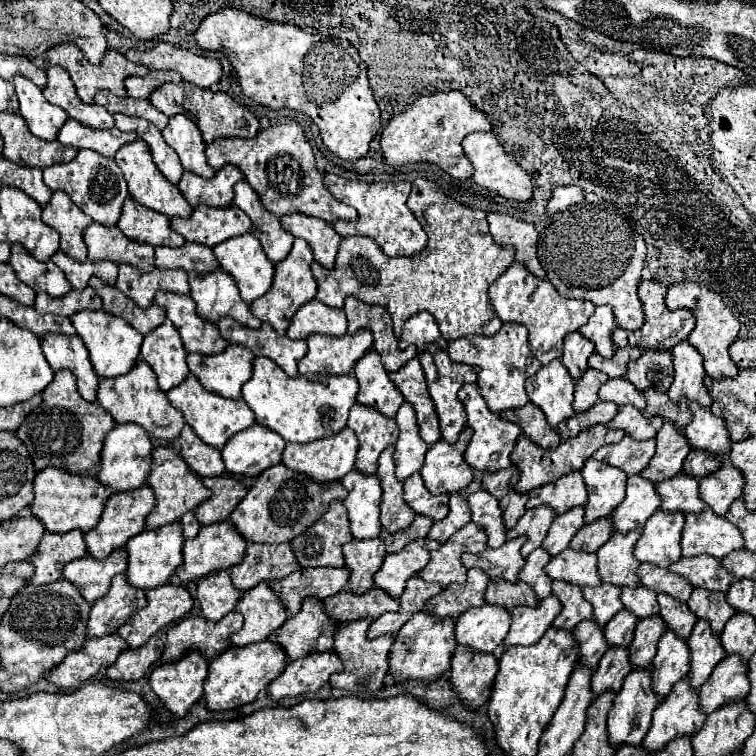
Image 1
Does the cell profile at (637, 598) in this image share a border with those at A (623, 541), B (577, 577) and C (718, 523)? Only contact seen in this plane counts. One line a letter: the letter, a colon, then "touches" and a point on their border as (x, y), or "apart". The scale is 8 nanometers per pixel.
A: touches (629, 587)
B: apart
C: apart

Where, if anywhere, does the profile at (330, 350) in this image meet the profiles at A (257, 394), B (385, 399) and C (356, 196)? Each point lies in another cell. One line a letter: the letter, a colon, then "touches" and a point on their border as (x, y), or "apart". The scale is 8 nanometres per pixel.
A: touches (324, 375)
B: touches (359, 359)
C: apart

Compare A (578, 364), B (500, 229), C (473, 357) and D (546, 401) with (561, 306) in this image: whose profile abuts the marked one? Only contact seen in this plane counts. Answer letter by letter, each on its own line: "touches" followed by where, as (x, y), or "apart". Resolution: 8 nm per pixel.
A: touches (563, 340)
B: touches (529, 271)
C: touches (526, 339)
D: touches (551, 361)

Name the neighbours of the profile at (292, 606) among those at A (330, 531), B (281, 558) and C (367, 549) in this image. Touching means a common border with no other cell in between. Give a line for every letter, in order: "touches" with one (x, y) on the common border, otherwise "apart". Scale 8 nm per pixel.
A: touches (323, 566)
B: touches (285, 576)
C: touches (349, 575)

